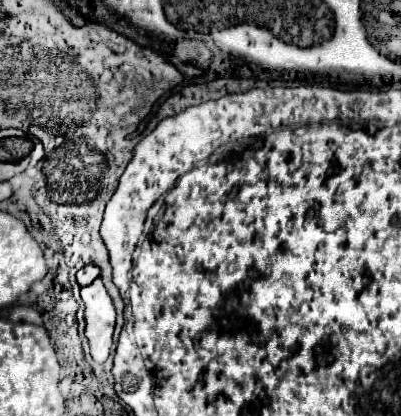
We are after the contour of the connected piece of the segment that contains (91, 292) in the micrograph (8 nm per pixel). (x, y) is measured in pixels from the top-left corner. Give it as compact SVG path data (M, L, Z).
M101 277L81 287L81 299L85 303L85 337L91 347L91 357L97 363L105 363L113 345L115 307Z

